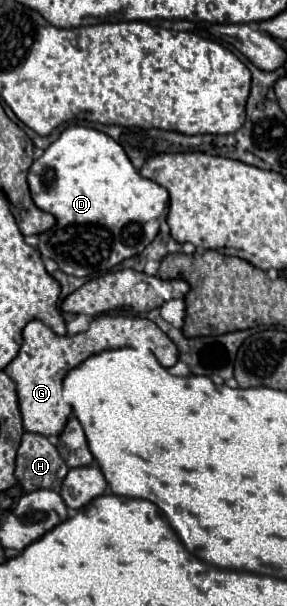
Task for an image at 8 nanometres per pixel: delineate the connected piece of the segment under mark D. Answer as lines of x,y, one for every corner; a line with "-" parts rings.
88,126
66,128
60,138
34,160
28,172
28,184
34,204
56,218
56,226
38,236
38,250
44,258
52,258
62,272
72,276
102,276
122,260
142,254
142,250
156,238
160,222
166,220
170,206
168,192
156,182
142,178
114,138

